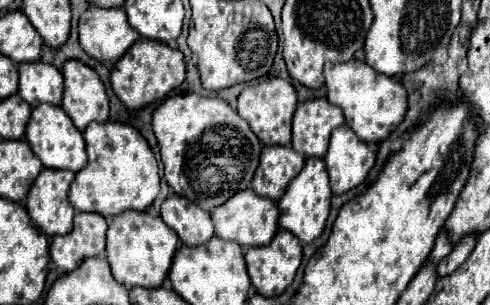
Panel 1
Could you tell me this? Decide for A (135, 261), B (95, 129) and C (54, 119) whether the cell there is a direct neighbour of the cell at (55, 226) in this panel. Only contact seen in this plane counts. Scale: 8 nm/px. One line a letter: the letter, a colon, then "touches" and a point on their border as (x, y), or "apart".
A: apart
B: touches (68, 193)
C: touches (60, 169)

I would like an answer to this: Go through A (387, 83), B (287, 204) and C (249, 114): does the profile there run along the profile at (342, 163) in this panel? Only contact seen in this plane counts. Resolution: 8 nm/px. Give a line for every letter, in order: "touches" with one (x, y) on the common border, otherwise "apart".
A: touches (355, 134)
B: touches (327, 175)
C: apart

